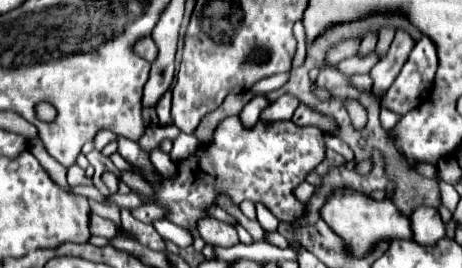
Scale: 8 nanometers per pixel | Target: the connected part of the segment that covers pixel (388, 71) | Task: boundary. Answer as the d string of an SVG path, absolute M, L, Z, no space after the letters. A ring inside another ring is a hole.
M399 28L387 56L381 58L371 70L373 94L383 94L395 82L395 78L397 78L401 66L405 64L409 52L413 50L413 46L415 46L415 40L405 30Z

